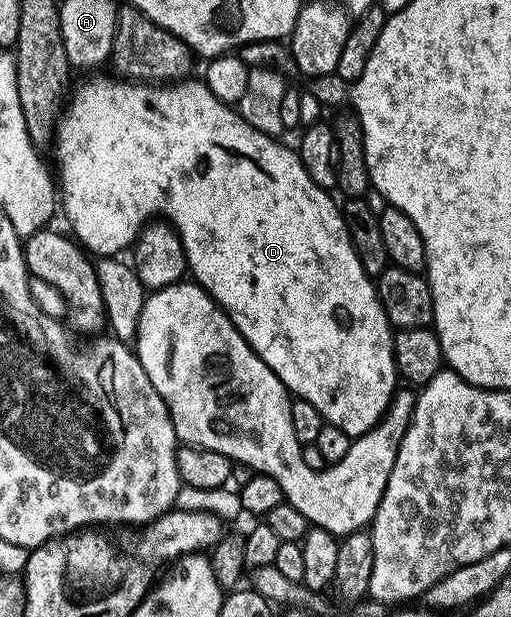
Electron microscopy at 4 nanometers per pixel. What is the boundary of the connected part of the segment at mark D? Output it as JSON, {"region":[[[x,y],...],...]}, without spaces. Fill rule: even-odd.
{"region":[[[92,77],[77,87],[72,102],[69,105],[67,102],[66,108],[59,114],[54,125],[56,169],[60,172],[58,201],[62,206],[62,213],[64,209],[64,217],[68,220],[69,227],[73,229],[71,232],[89,254],[97,258],[115,258],[123,254],[124,248],[127,250],[135,242],[141,229],[153,219],[159,218],[156,217],[159,213],[169,217],[164,219],[170,222],[171,228],[180,236],[191,280],[201,285],[216,300],[217,305],[231,316],[237,331],[248,340],[249,347],[264,360],[270,371],[274,371],[274,375],[278,375],[278,379],[293,398],[301,397],[306,399],[306,403],[314,403],[314,407],[318,407],[327,424],[341,428],[352,439],[358,438],[374,428],[388,410],[392,394],[398,389],[398,374],[392,354],[394,326],[388,322],[386,311],[380,306],[380,297],[376,293],[373,278],[366,275],[354,251],[354,243],[346,231],[341,206],[338,201],[336,205],[329,190],[318,187],[318,183],[310,179],[295,148],[287,149],[282,143],[283,140],[250,127],[250,123],[242,119],[239,111],[218,99],[203,80],[184,80],[188,79],[177,80],[171,87],[153,87],[151,84],[131,85],[128,81],[115,81],[112,77]]]}

